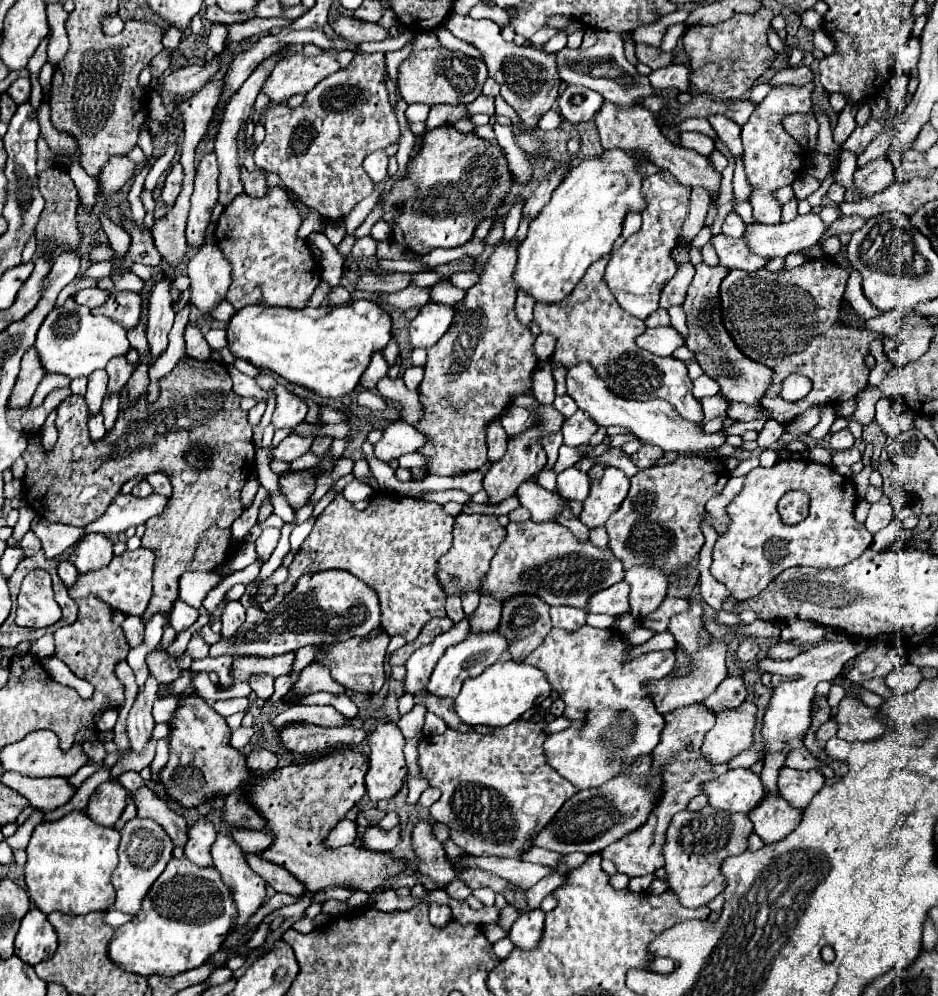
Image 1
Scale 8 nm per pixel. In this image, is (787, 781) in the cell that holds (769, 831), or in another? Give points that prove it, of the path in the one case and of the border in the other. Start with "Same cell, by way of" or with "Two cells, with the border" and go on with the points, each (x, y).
Two cells, with the border (785, 765), (778, 771), (777, 786), (779, 794), (782, 794), (782, 797), (790, 805), (801, 810)

